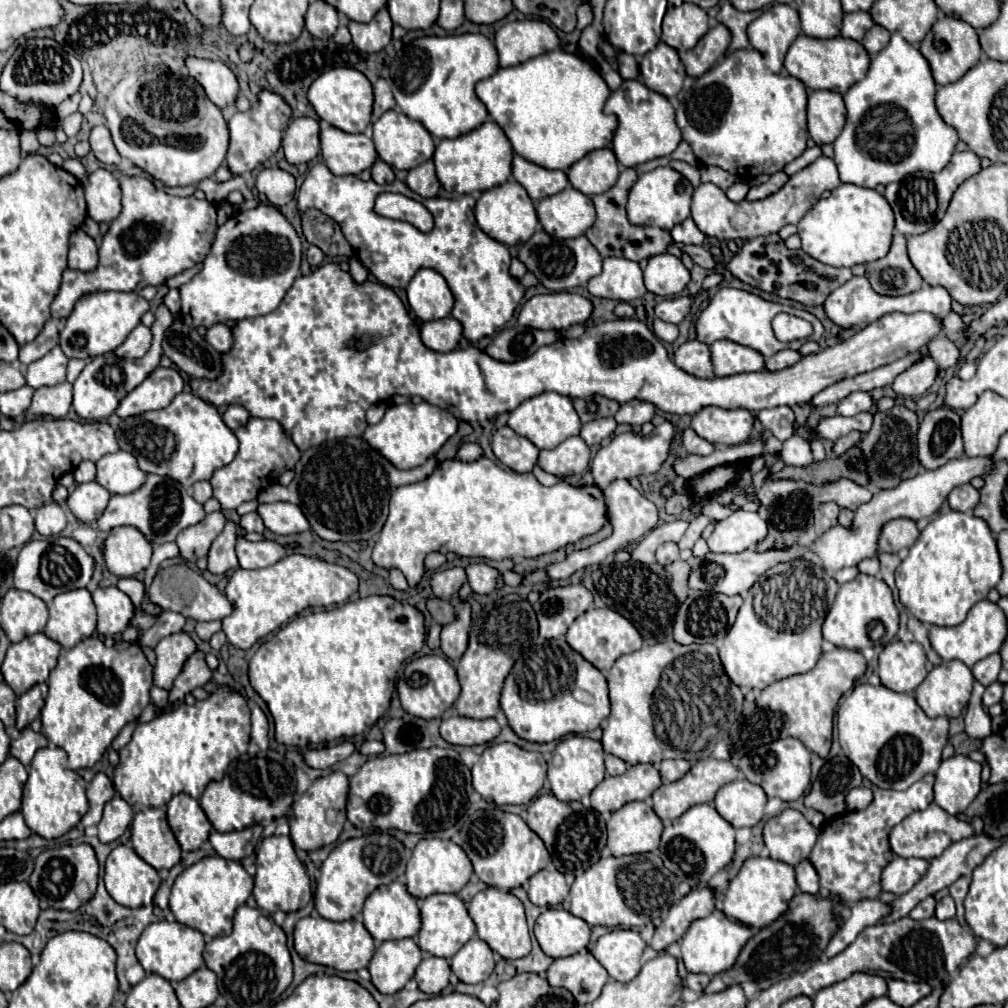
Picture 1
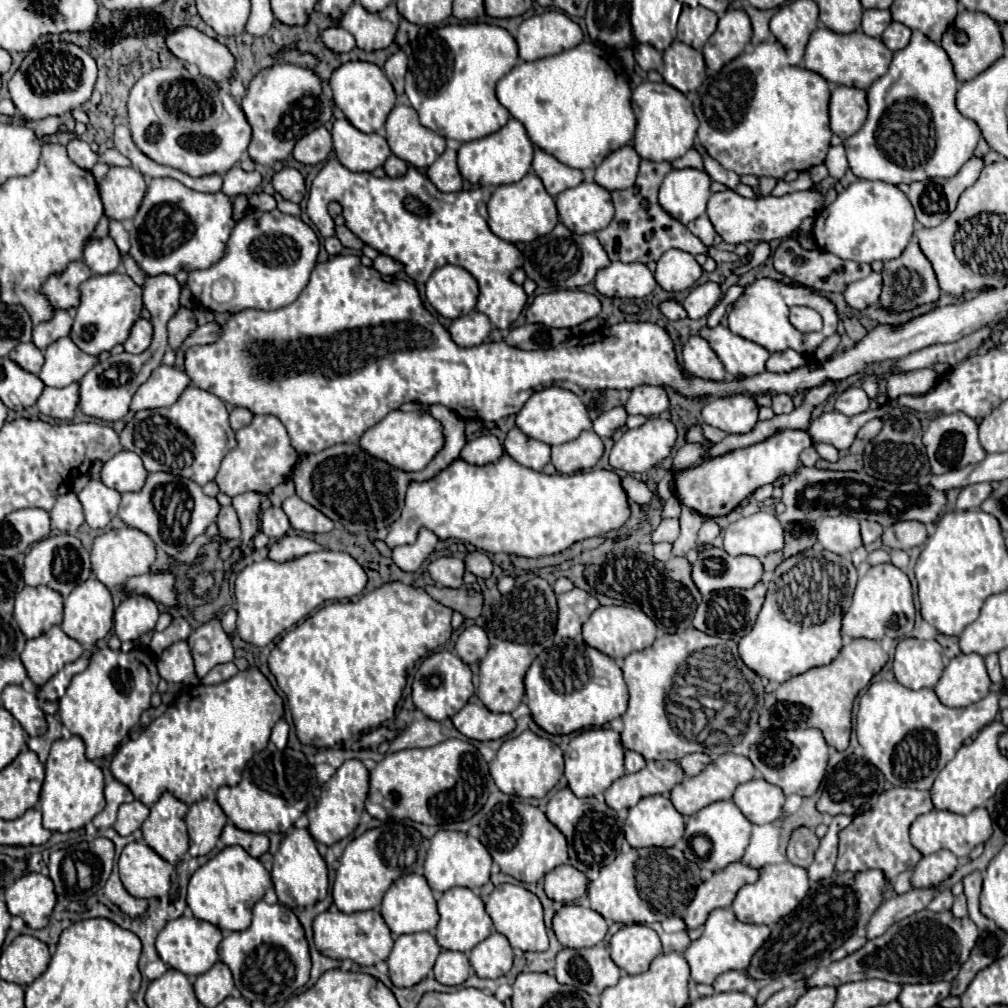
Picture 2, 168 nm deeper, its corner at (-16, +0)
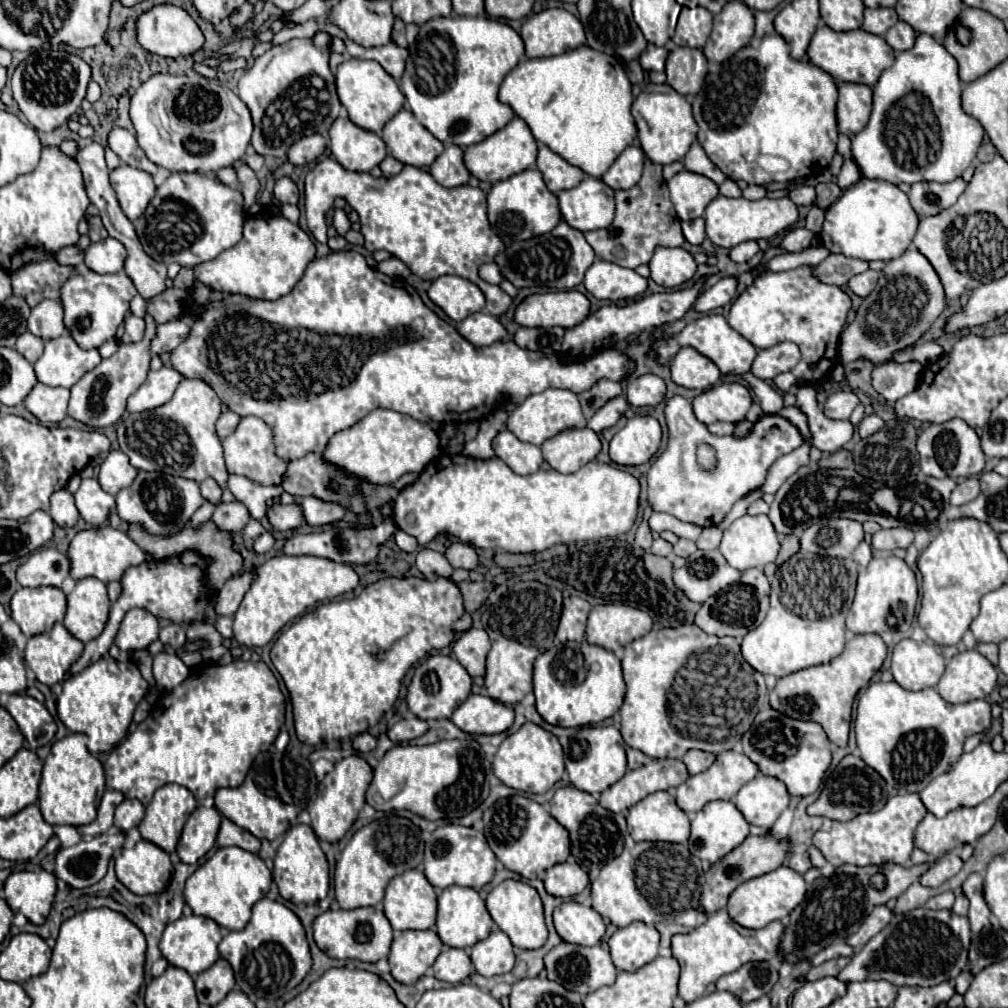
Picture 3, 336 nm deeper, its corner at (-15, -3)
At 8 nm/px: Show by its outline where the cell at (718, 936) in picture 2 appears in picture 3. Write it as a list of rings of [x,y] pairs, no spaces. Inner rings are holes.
[[[719,909],[709,915],[709,919],[695,927],[689,933],[673,935],[671,937],[671,953],[681,965],[679,977],[679,997],[685,1003],[695,1001],[707,989],[707,985],[715,983],[721,975],[737,971],[743,963],[749,961],[769,961],[779,955],[779,945],[785,933],[785,925],[781,921],[773,921],[763,929],[745,929],[737,925],[729,915],[727,909]]]

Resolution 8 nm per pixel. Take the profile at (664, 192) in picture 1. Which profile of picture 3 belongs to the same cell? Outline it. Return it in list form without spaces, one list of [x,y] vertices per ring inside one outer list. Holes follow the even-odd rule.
[[[681,171],[667,181],[671,203],[681,221],[691,221],[703,215],[705,207],[719,195],[719,187],[705,175]]]

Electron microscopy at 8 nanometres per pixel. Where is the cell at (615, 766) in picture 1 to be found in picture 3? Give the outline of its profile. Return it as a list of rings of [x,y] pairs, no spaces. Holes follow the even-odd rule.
[[[627,747],[627,761],[629,761],[629,769],[637,769],[637,767],[649,763],[649,757],[645,753],[641,753],[639,749]]]

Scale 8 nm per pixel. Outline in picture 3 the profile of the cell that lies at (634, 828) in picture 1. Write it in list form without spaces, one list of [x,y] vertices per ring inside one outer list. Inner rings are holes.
[[[655,791],[635,803],[627,815],[627,827],[635,841],[685,843],[689,839],[689,817],[667,791]]]

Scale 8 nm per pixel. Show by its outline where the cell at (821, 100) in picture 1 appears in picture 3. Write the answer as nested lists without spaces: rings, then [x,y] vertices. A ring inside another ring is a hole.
[[[859,83],[839,85],[837,121],[841,133],[853,137],[867,125],[871,115],[871,95],[873,89],[869,85],[859,85]]]

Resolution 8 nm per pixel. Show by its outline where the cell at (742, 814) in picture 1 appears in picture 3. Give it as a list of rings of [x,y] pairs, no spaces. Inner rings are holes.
[[[759,773],[753,781],[739,789],[733,801],[751,825],[769,829],[787,809],[791,799],[787,787],[779,779]]]

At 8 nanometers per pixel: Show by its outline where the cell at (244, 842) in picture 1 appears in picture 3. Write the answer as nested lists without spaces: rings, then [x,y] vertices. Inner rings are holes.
[[[223,817],[221,829],[219,829],[219,835],[217,835],[217,845],[219,845],[219,847],[235,845],[235,847],[241,847],[241,849],[245,849],[245,851],[257,853],[259,847],[261,847],[261,841],[259,841],[255,835],[251,835],[247,829],[241,829],[241,827],[235,825],[231,819]]]

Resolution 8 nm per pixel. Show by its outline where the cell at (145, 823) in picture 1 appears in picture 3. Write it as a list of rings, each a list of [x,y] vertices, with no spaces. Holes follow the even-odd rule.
[[[177,783],[163,785],[155,791],[151,803],[147,805],[145,819],[139,825],[143,839],[163,847],[163,851],[173,853],[187,817],[195,811],[197,799],[193,793]]]

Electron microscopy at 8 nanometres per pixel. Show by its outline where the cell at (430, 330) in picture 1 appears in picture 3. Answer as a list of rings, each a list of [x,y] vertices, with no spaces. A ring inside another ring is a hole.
[[[473,313],[467,319],[463,319],[459,323],[459,333],[471,341],[475,347],[483,347],[483,345],[493,345],[497,341],[501,341],[507,331],[501,325],[501,321],[491,315],[491,313]]]

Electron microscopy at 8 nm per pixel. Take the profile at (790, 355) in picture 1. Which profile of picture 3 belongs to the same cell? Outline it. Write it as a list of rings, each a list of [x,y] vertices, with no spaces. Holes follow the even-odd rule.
[[[783,341],[775,347],[759,349],[751,365],[751,371],[763,381],[771,381],[775,375],[791,371],[791,367],[799,363],[799,359],[801,359],[799,347],[791,341]]]

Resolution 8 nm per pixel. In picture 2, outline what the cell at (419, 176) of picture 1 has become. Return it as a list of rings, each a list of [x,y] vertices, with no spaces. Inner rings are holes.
[[[450,148],[438,156],[438,160],[428,168],[426,174],[440,192],[462,190],[462,176],[456,166],[456,152]]]

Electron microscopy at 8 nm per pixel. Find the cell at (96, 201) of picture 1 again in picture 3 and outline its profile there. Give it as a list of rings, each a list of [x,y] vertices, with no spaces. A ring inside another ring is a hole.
[[[119,165],[111,171],[111,185],[117,193],[117,199],[121,203],[123,213],[135,221],[139,215],[143,215],[145,207],[155,195],[155,183],[147,171]]]

